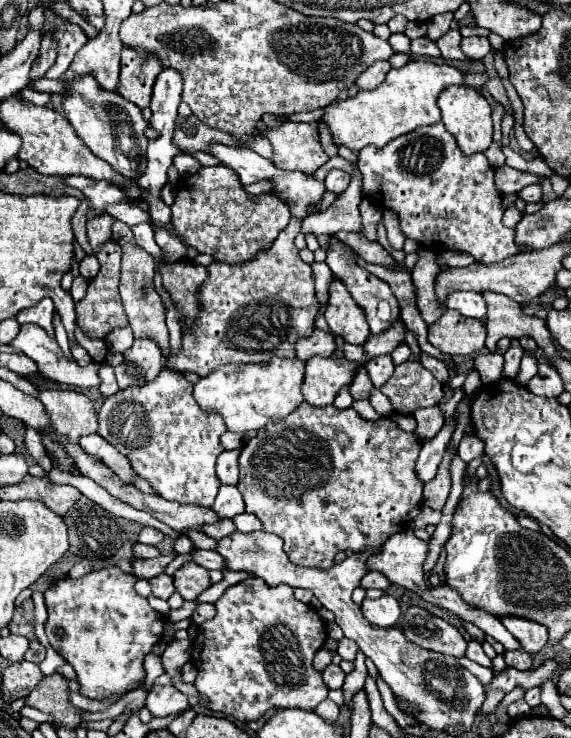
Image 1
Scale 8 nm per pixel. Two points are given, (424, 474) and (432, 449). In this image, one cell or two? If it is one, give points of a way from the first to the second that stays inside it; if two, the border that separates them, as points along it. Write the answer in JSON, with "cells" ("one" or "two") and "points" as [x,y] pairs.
{"cells":"one","points":[[420,462]]}

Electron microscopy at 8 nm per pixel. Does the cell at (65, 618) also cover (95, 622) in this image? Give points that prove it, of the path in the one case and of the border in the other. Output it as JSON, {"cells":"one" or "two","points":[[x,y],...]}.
{"cells":"one","points":[[79,624]]}

